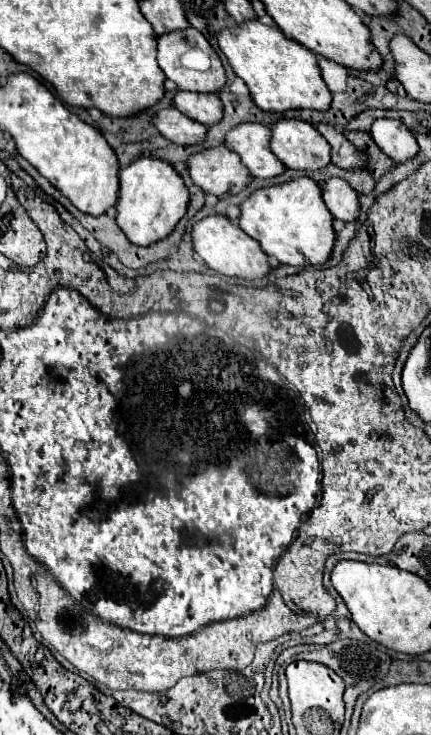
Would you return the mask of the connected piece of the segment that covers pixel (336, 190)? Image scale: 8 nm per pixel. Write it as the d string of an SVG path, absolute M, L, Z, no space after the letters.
M329 178L323 184L323 200L329 212L343 220L355 220L359 216L359 200L357 192L343 180L343 178Z

